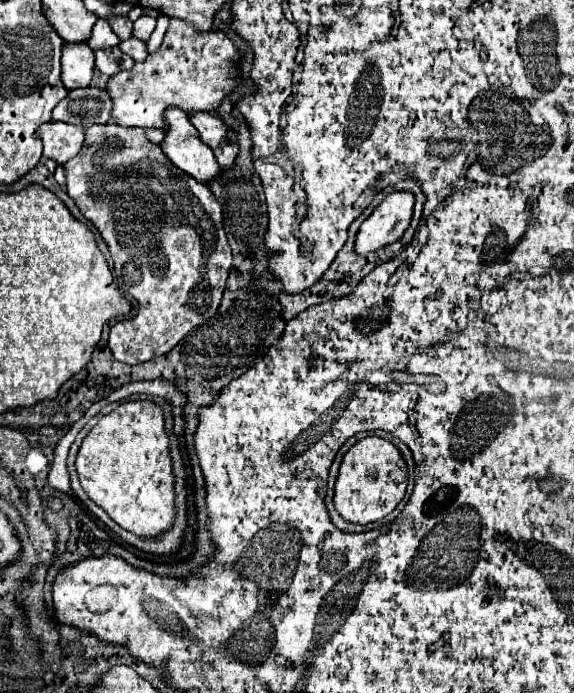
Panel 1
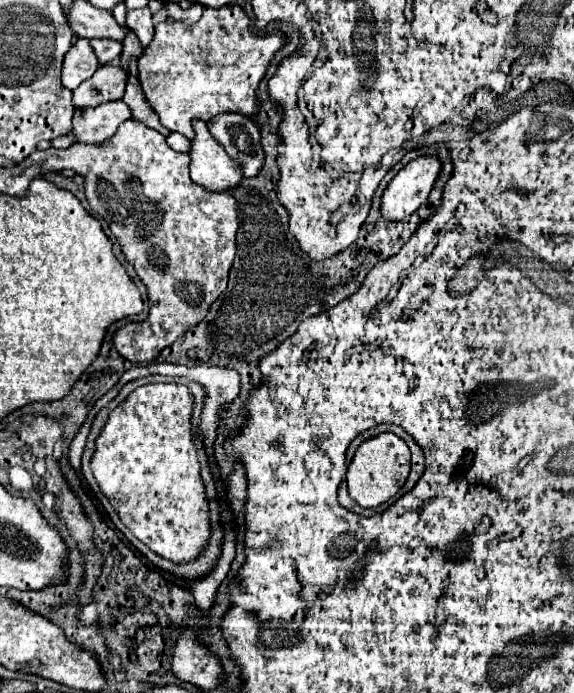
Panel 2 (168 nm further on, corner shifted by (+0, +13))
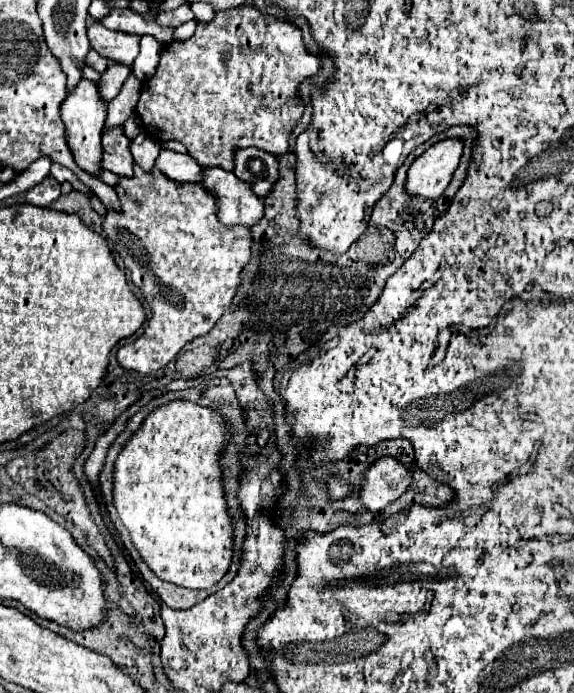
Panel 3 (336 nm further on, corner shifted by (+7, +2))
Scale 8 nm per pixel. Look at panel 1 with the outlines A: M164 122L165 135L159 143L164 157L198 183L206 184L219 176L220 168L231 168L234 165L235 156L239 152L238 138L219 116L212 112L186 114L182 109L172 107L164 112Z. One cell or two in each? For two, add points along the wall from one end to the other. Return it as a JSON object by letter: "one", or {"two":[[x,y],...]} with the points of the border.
{"A":{"two":[[188,114],[190,123],[197,131],[198,137],[211,149],[220,167]]}}

